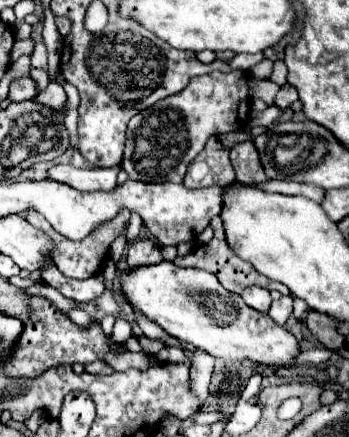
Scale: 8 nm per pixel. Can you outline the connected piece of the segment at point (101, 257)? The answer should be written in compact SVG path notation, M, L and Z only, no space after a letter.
M29 211L27 213L27 221L41 229L43 233L49 233L49 237L53 239L53 243L57 243L57 253L53 253L53 259L55 259L55 265L59 267L59 271L67 277L73 277L73 279L89 279L93 277L95 273L101 271L103 267L103 261L107 259L109 255L109 247L111 243L123 233L123 229L129 225L129 219L131 219L131 213L119 213L113 221L109 221L109 225L101 225L101 229L95 229L89 237L85 237L83 241L71 241L71 239L65 239L65 237L59 237L59 233L47 223L44 217L41 217L41 213L33 213Z

